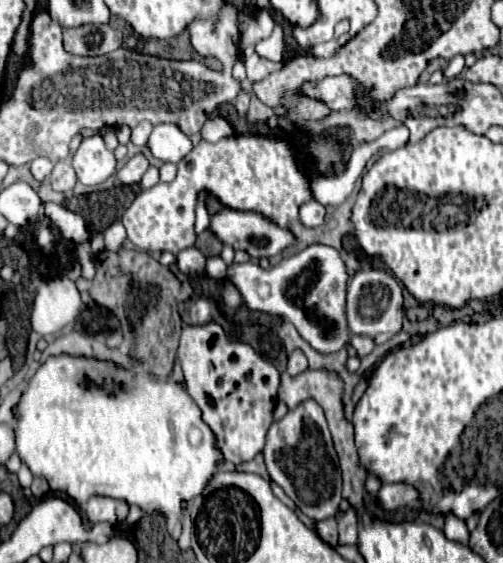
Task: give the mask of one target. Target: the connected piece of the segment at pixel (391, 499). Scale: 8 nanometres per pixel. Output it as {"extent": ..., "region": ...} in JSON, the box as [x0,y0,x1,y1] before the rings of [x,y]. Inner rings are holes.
{"extent":[377,484,419,512],"region":[[[383,484],[377,492],[377,500],[389,512],[407,506],[409,502],[415,502],[417,496],[419,492],[409,484]]]}

